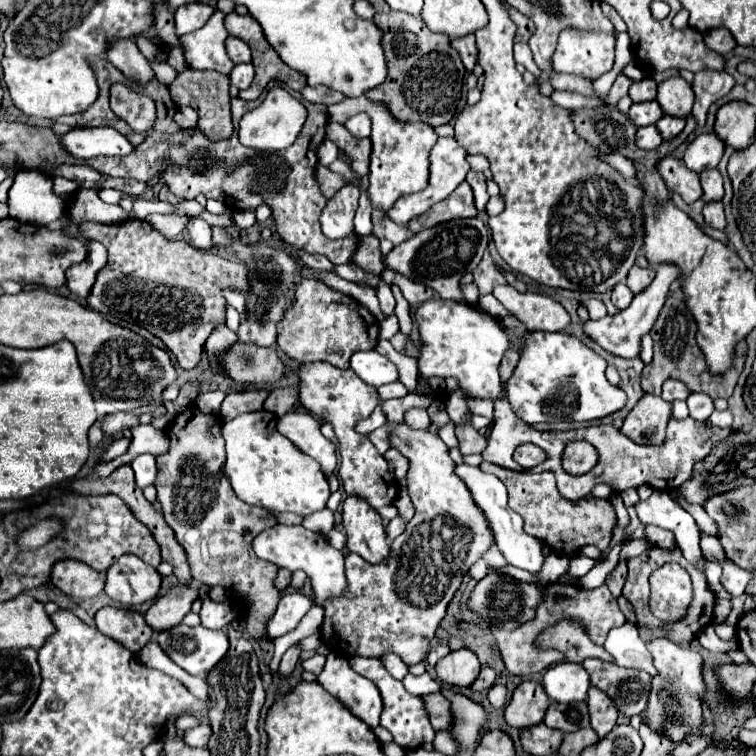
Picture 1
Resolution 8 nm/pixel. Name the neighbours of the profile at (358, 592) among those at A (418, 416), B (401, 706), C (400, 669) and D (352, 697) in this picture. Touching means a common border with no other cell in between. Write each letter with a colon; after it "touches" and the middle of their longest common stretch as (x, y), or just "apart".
A: touches (412, 427)
B: touches (365, 656)
C: touches (398, 656)
D: touches (340, 654)

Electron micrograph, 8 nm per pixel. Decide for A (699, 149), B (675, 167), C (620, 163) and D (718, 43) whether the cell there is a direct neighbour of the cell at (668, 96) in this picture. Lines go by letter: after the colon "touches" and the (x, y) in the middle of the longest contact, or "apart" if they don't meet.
A: apart
B: apart
C: apart
D: apart

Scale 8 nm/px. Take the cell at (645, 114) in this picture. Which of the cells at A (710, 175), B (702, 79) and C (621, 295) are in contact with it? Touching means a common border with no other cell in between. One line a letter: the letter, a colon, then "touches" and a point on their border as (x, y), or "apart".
A: apart
B: apart
C: apart

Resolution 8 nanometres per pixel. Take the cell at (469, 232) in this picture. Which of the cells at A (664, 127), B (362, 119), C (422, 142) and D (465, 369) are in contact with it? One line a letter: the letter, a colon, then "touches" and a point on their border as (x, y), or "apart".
A: apart
B: apart
C: apart
D: touches (448, 299)

